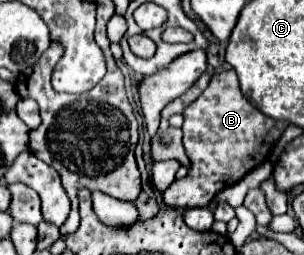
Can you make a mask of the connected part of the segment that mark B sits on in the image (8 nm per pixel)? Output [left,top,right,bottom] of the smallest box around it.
[162,70,288,210]

